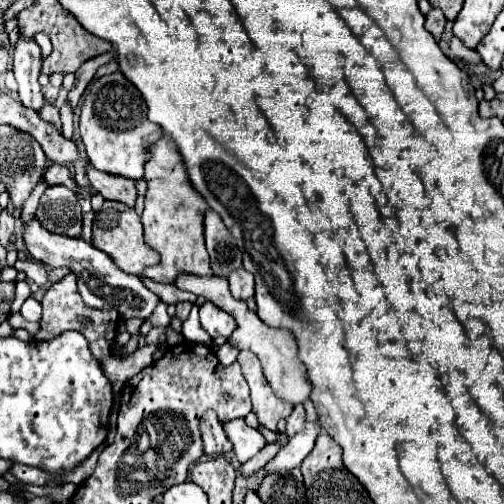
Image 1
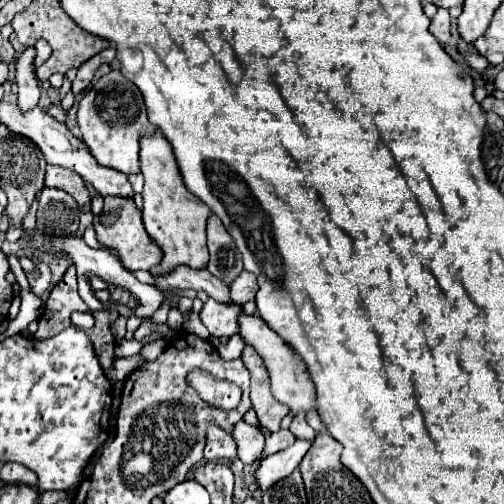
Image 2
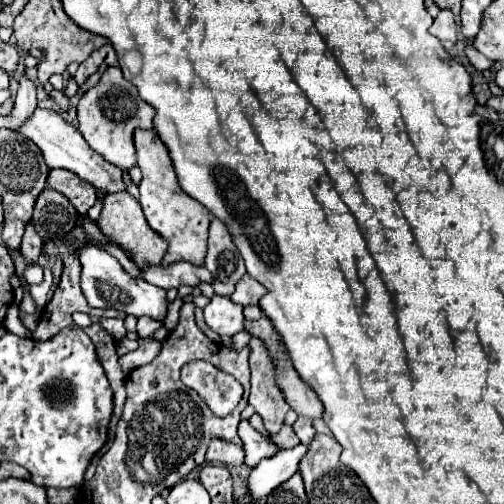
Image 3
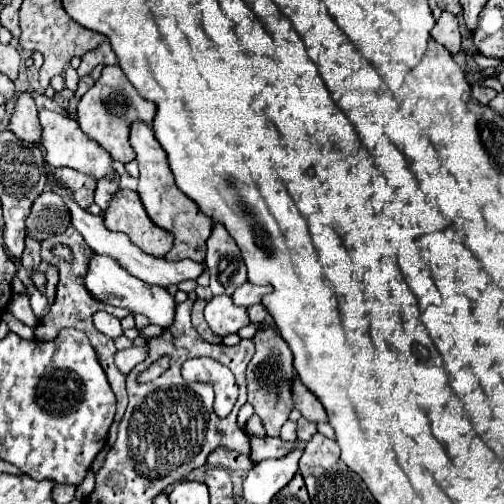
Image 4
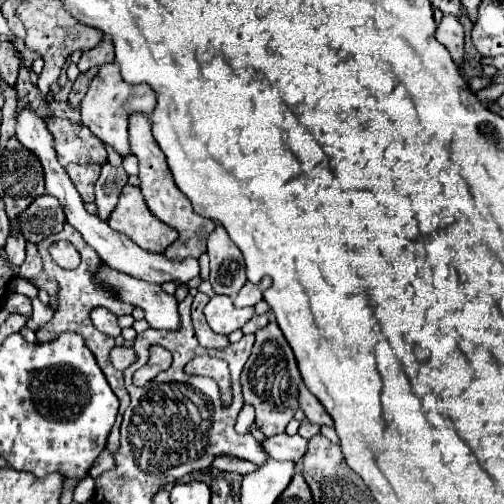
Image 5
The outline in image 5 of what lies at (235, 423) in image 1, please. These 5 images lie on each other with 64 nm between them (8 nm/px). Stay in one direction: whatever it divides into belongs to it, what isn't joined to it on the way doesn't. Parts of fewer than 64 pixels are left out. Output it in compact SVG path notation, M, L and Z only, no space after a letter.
M278 434L272 438L266 438L262 444L264 450L274 458L274 460L290 460L290 462L300 462L306 454L308 440L302 438L300 434Z

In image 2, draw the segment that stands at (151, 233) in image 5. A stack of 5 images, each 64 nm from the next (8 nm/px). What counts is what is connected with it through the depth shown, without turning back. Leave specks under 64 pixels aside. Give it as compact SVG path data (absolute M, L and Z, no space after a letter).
M106 196L104 198L104 208L100 216L94 218L94 230L96 236L102 244L112 246L120 252L122 264L128 270L150 270L158 266L162 260L162 250L160 246L148 236L144 224L142 224L142 212L134 204L132 198L120 198L120 196Z

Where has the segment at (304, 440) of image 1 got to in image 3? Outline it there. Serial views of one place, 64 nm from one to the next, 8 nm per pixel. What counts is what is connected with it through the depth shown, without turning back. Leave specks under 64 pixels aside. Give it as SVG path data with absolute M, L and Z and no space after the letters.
M298 444L288 450L280 450L272 458L260 460L260 464L248 476L248 492L252 500L262 500L272 494L280 484L290 480L298 472L298 462L306 454L306 446Z

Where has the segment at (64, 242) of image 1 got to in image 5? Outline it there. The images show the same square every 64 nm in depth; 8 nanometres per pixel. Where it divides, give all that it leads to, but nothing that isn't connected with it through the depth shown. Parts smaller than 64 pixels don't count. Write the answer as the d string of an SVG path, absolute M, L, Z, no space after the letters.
M104 266L100 270L100 280L104 280L104 284L112 284L112 288L120 292L120 300L130 302L132 306L140 306L152 328L156 330L180 328L178 302L174 296L162 292L160 286L136 280L128 274L112 270L110 266Z

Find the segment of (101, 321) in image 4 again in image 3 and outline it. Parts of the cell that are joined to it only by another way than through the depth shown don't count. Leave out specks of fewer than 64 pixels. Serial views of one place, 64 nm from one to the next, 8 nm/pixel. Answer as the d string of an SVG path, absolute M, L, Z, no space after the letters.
M102 318L100 320L100 326L114 338L114 340L120 340L126 336L126 328L124 328L124 322L120 318Z

